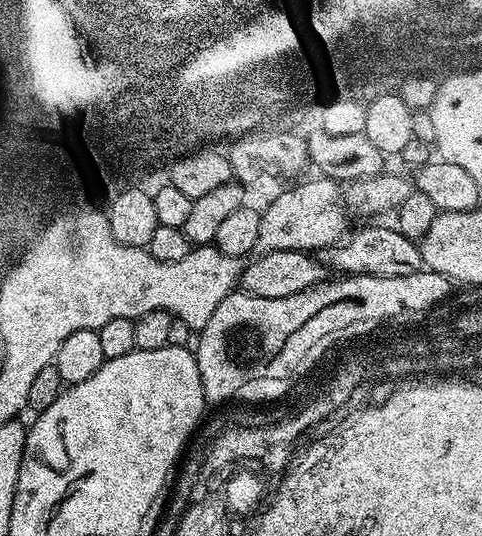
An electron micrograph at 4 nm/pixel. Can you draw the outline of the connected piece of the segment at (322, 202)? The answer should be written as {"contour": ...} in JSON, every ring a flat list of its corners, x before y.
{"contour":[[315,178,309,183,302,184,301,187,289,186,263,208,260,216,262,221,260,247,264,251,290,249,314,253,319,249,333,246,345,238,349,230,347,215,349,212,342,202,341,192,340,195,336,192,338,183,335,179]]}

